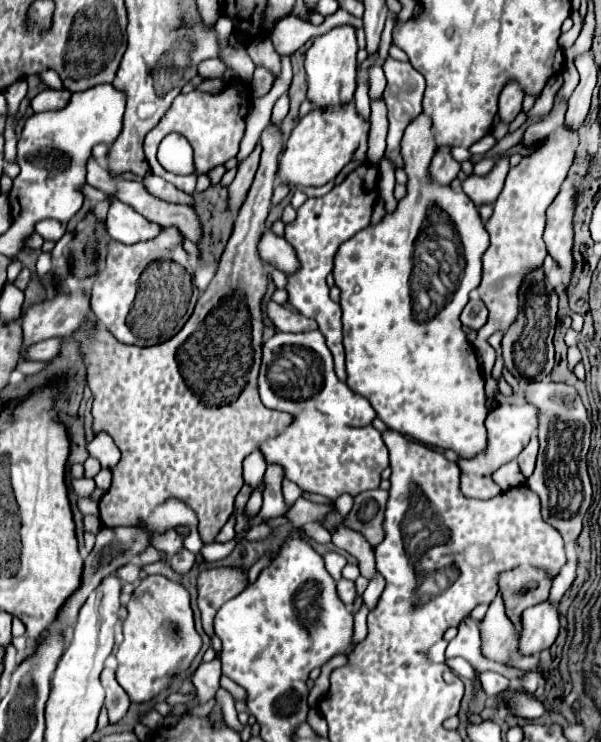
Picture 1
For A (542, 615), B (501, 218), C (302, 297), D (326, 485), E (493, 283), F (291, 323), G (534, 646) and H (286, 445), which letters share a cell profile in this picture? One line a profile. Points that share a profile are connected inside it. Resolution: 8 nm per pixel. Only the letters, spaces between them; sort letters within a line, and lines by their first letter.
A G
B E
C
D H
F

